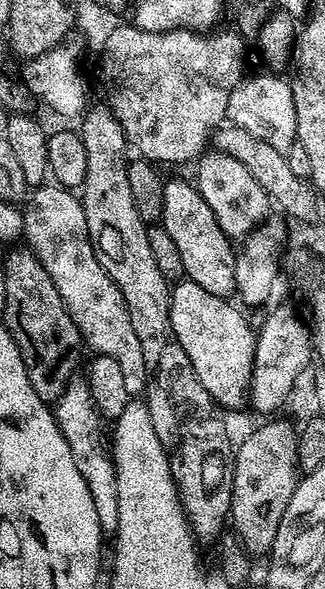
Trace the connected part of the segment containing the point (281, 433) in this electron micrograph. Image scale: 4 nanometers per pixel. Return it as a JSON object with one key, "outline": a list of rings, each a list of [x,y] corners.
{"outline":[[[268,418],[244,441],[234,448],[232,462],[232,511],[230,528],[243,544],[249,557],[267,557],[274,546],[280,519],[286,514],[286,506],[298,483],[296,463],[297,425],[288,420]]]}

